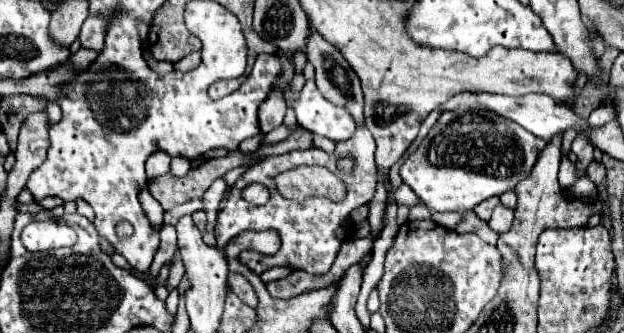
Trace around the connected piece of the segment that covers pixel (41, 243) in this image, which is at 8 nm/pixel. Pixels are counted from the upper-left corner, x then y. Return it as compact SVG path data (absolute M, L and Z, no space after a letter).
M33 221L23 229L21 241L29 251L51 251L57 247L71 247L77 235L69 225L57 221Z

